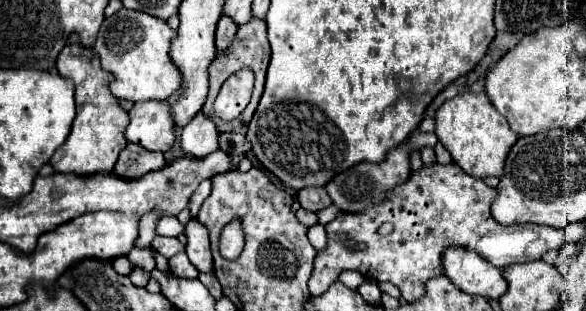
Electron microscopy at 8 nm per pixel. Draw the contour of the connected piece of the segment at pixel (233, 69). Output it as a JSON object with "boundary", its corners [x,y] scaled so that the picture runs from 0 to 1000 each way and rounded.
{"boundary":[[[432,55],[425,74],[418,74],[418,80],[411,80],[404,93],[404,113],[401,113],[398,138],[381,170],[370,170],[370,183],[360,196],[360,209],[357,209],[357,267],[360,267],[360,286],[357,286],[353,331],[346,338],[346,363],[357,383],[363,383],[363,325],[367,325],[367,305],[374,299],[374,286],[387,260],[387,248],[394,248],[398,235],[404,235],[411,222],[428,222],[435,235],[435,286],[432,286],[425,338],[418,344],[418,357],[401,389],[394,389],[394,395],[370,395],[370,421],[374,428],[418,428],[422,421],[422,402],[425,402],[425,389],[432,376],[432,357],[435,357],[435,344],[442,331],[442,312],[449,299],[452,228],[456,228],[456,209],[459,209],[459,177],[462,170],[459,170],[459,132],[456,132],[456,80],[452,80],[452,68]]]}

